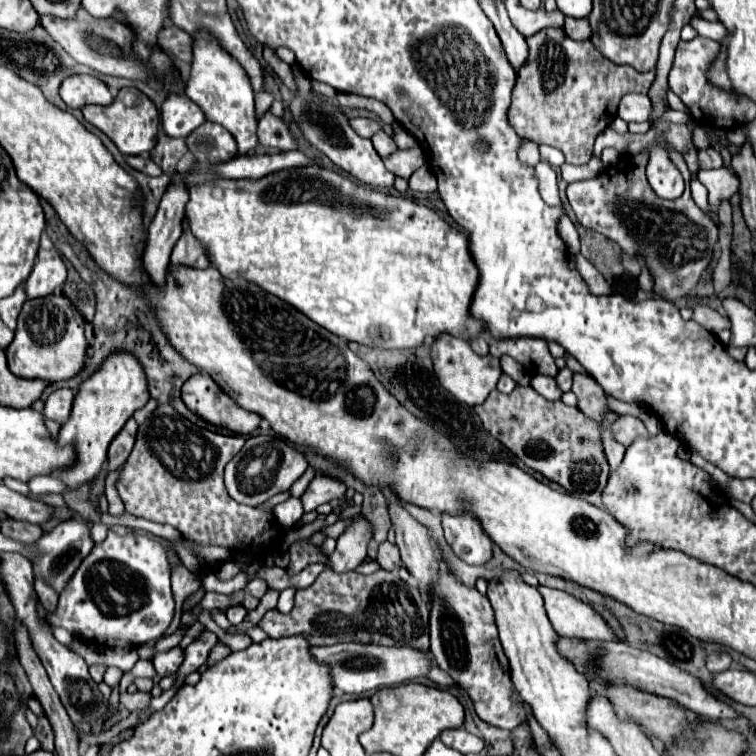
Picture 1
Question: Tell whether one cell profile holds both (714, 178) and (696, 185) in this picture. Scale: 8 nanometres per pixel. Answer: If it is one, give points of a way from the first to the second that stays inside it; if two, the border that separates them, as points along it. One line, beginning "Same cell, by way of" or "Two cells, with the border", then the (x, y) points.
Two cells, with the border (696, 176), (699, 178), (699, 181), (701, 181), (701, 183), (703, 183), (703, 185), (705, 185), (705, 187), (708, 189), (708, 198), (711, 211)

